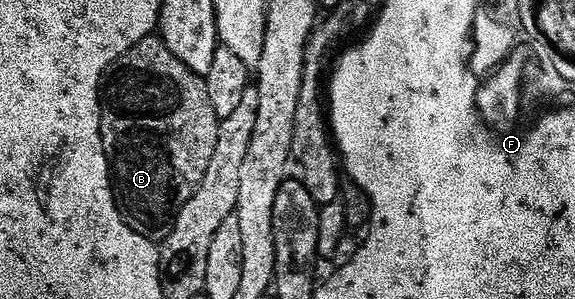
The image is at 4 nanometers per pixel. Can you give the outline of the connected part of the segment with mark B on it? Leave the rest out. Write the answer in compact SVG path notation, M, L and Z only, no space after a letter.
M153 35L142 39L142 43L134 43L134 47L130 47L130 51L126 51L126 55L118 58L104 74L100 87L100 134L108 165L112 168L112 188L116 194L116 206L135 228L143 232L144 236L163 239L172 234L172 228L178 219L180 208L192 198L194 191L198 191L198 187L206 175L206 167L210 167L210 159L214 156L214 147L218 147L220 123L221 120L210 101L205 78L190 71L190 67L186 67L186 63L182 63L182 59L178 59L178 55L174 55L174 51L170 51L170 47L166 47L166 43L160 40L159 36Z

